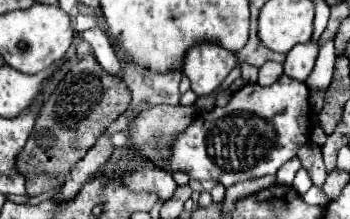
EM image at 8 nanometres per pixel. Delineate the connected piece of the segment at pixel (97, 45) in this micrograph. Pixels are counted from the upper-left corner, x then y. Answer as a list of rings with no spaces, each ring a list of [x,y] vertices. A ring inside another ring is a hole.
[[[99,26],[81,32],[79,38],[87,40],[87,42],[91,44],[91,48],[93,48],[99,64],[101,64],[107,72],[111,72],[111,76],[115,76],[115,78],[121,78],[121,76],[123,76],[121,66],[119,66],[119,60],[115,58],[115,52],[113,52],[113,48],[111,48],[111,44],[109,44],[109,38],[105,36],[105,32],[103,32]]]

